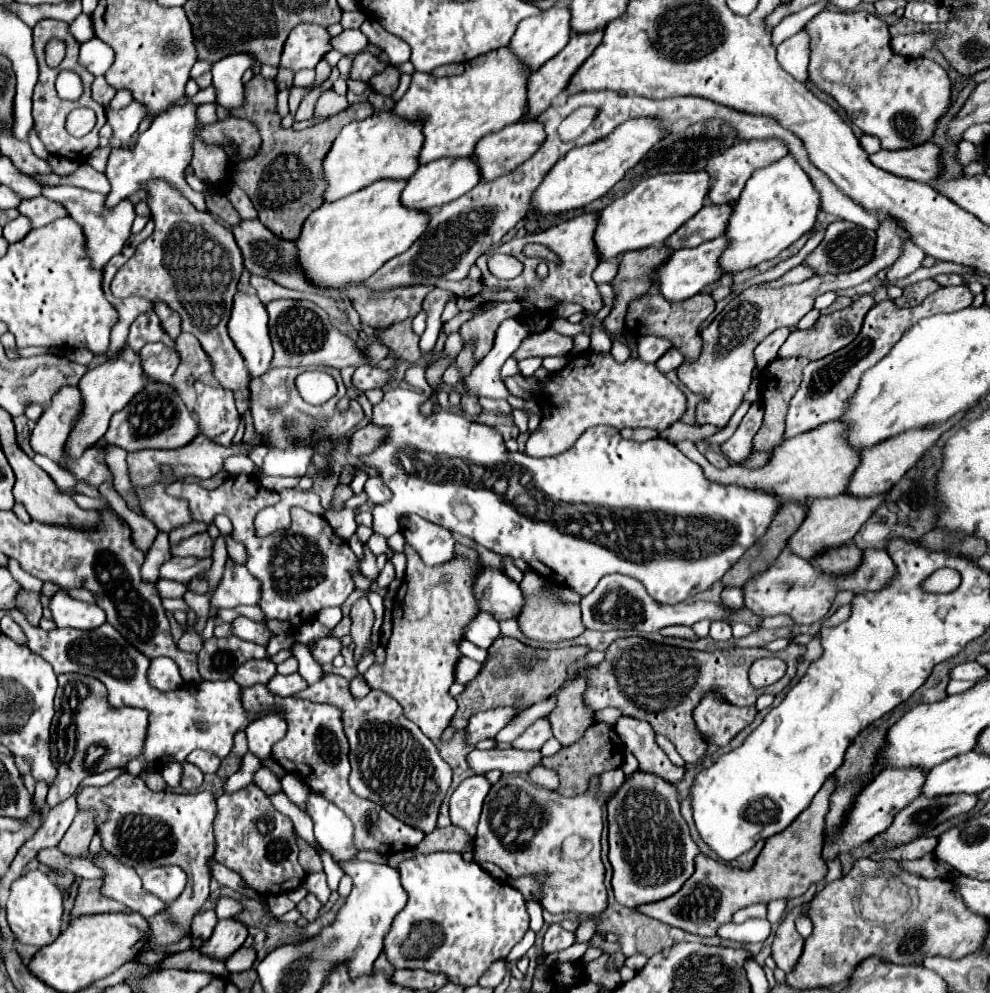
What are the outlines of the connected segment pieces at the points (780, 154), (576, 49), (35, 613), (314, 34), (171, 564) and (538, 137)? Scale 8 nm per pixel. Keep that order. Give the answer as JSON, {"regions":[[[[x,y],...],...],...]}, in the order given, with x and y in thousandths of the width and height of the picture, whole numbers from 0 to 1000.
{"regions":[[[[758,141],[758,143],[745,143],[741,147],[737,147],[735,151],[731,151],[729,155],[721,157],[715,161],[713,165],[713,173],[717,179],[721,179],[717,183],[717,191],[715,191],[715,201],[719,205],[739,205],[741,199],[747,197],[754,181],[768,169],[778,167],[780,163],[786,163],[788,159],[792,159],[796,155],[794,147],[788,141]]],[[[602,30],[602,34],[578,34],[576,42],[572,44],[572,48],[568,52],[564,52],[558,60],[554,60],[545,70],[537,73],[533,79],[533,103],[531,103],[531,117],[533,119],[541,119],[545,117],[552,109],[558,107],[560,99],[564,95],[568,95],[574,89],[574,81],[578,81],[578,77],[584,73],[584,68],[598,56],[600,48],[604,48],[604,44],[608,42],[608,30]]],[[[20,594],[20,596],[16,598],[16,612],[22,614],[22,618],[28,622],[28,626],[38,628],[40,622],[42,622],[42,608],[40,608],[38,596]]],[[[319,24],[299,26],[287,44],[287,52],[281,68],[291,68],[295,73],[317,68],[333,50],[331,40],[333,34],[325,26]]],[[[174,562],[164,568],[162,582],[190,586],[202,578],[202,574],[210,574],[214,570],[214,562]]],[[[533,121],[533,123],[519,123],[511,129],[507,129],[505,133],[493,135],[489,139],[483,141],[477,161],[485,171],[487,183],[497,183],[513,173],[517,173],[519,169],[523,169],[527,163],[531,163],[549,143],[549,131],[541,121]]]]}

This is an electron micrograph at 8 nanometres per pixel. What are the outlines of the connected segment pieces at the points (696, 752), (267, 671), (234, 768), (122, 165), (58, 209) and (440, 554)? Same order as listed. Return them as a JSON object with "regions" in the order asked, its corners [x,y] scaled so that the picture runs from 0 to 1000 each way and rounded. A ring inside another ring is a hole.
{"regions":[[[[646,640],[624,642],[614,655],[612,665],[602,673],[594,675],[596,693],[590,701],[592,709],[600,715],[608,715],[612,711],[626,713],[632,721],[653,725],[661,733],[663,739],[673,741],[691,763],[691,767],[703,767],[713,757],[713,745],[703,739],[703,731],[699,725],[699,715],[711,697],[725,693],[731,703],[743,711],[758,711],[772,697],[786,699],[792,695],[804,679],[804,663],[808,661],[810,649],[798,647],[794,655],[790,655],[788,663],[794,667],[795,675],[790,685],[774,693],[760,693],[756,687],[756,673],[760,665],[776,661],[774,653],[735,653],[735,655],[691,655],[669,651]]],[[[271,663],[267,665],[251,665],[242,671],[242,675],[238,675],[236,685],[242,691],[255,691],[259,687],[271,687],[275,681],[279,679],[279,669]]],[[[238,737],[236,741],[236,750],[233,758],[230,760],[230,763],[224,765],[222,773],[220,773],[220,781],[222,783],[230,783],[232,779],[239,777],[244,768],[246,759],[248,759],[248,737]]],[[[188,105],[188,107],[178,107],[166,115],[162,115],[154,127],[141,135],[135,151],[131,151],[126,147],[116,149],[109,157],[107,163],[107,179],[113,185],[111,195],[107,197],[107,209],[113,209],[117,205],[121,205],[123,201],[131,199],[137,193],[145,191],[145,185],[149,181],[168,181],[174,189],[178,189],[180,193],[184,193],[200,211],[208,211],[206,205],[206,197],[202,193],[196,193],[188,181],[186,181],[186,169],[190,167],[190,159],[192,159],[192,145],[194,145],[194,131],[200,125],[198,121],[198,107],[196,105]]],[[[36,197],[36,199],[24,201],[18,207],[18,213],[24,216],[24,218],[28,218],[34,230],[40,230],[44,226],[51,226],[53,222],[69,218],[69,213],[65,211],[65,207],[61,207],[59,203],[53,203],[53,201],[44,199],[44,197]]],[[[410,518],[402,526],[410,548],[424,558],[430,570],[444,570],[461,560],[461,544],[446,530],[422,522],[420,518]]]]}

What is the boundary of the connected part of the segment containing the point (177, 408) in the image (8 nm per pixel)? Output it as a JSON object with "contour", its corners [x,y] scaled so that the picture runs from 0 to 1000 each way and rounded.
{"contour":[[[152,385],[129,409],[117,415],[111,423],[111,431],[105,437],[109,447],[121,449],[127,455],[139,455],[145,451],[182,451],[188,449],[200,437],[198,419],[186,409],[180,395],[164,385]]]}

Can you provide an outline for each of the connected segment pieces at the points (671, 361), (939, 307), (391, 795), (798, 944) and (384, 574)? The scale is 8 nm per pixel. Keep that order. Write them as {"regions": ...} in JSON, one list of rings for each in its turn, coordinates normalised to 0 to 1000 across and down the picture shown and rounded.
{"regions":[[[[677,350],[677,352],[663,365],[663,369],[665,369],[667,375],[677,375],[677,373],[683,373],[683,371],[689,367],[689,363],[691,363],[691,359],[687,356],[687,352]]],[[[974,286],[974,288],[949,290],[943,296],[939,296],[931,306],[921,308],[921,310],[907,310],[903,306],[903,302],[899,302],[899,300],[895,300],[891,304],[885,304],[879,310],[879,314],[875,316],[871,334],[865,338],[863,344],[859,344],[851,352],[842,354],[840,359],[834,359],[834,361],[828,361],[824,365],[818,365],[812,371],[812,383],[810,383],[806,395],[802,397],[802,401],[798,403],[798,409],[796,409],[794,433],[792,433],[792,441],[790,443],[802,441],[802,439],[806,439],[810,435],[822,433],[822,431],[826,431],[826,429],[830,429],[834,425],[851,421],[853,411],[855,411],[855,403],[867,391],[867,385],[869,385],[871,377],[877,371],[881,371],[885,365],[889,365],[921,326],[925,326],[929,320],[935,320],[935,318],[941,318],[941,316],[968,314],[972,310],[978,310],[982,306],[982,300],[984,300],[982,294]]],[[[327,679],[323,687],[299,701],[345,715],[347,739],[354,747],[354,792],[364,804],[384,810],[398,824],[428,840],[440,834],[444,810],[457,788],[457,775],[444,763],[436,745],[408,721],[406,711],[398,703],[384,695],[374,695],[366,705],[360,705],[352,695],[352,685],[337,679]]],[[[802,914],[794,926],[788,931],[784,943],[782,943],[782,951],[780,951],[780,965],[784,967],[784,973],[792,979],[802,977],[808,961],[810,961],[810,953],[812,953],[812,945],[804,939],[802,935],[802,924],[810,918],[810,914]]],[[[390,564],[390,568],[388,568],[388,572],[386,572],[386,576],[384,576],[384,580],[382,580],[382,592],[392,592],[392,588],[398,584],[398,570],[396,570],[396,566],[394,564]]]]}

